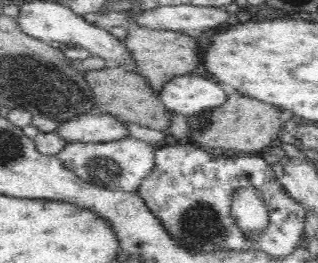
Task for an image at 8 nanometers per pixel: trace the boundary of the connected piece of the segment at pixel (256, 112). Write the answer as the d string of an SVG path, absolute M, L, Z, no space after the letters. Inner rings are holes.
M234 92L228 96L221 109L189 118L191 135L187 140L210 150L221 148L253 153L253 150L263 150L266 147L279 148L279 144L275 146L273 142L279 138L287 124L281 120L281 114L283 110L279 110L277 106L259 102L259 99L249 98L241 92Z

